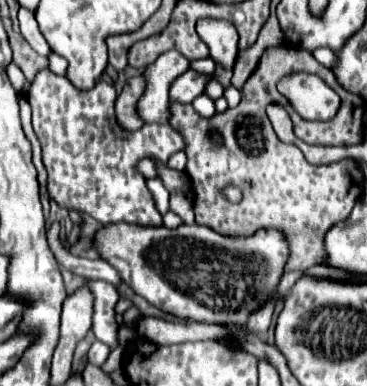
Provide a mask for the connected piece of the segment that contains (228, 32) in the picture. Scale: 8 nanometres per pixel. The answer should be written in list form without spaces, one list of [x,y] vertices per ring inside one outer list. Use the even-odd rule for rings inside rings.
[[[202,18],[196,22],[196,32],[210,50],[210,58],[224,68],[232,68],[238,54],[238,32],[226,20]]]

